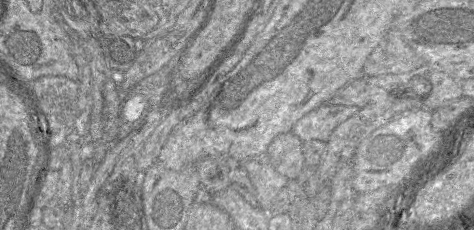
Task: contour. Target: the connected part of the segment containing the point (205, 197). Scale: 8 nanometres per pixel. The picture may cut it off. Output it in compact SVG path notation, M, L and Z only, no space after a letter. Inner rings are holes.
M208 156L196 163L201 189L194 202L211 202L216 194L230 186L230 173L241 163L223 156Z

